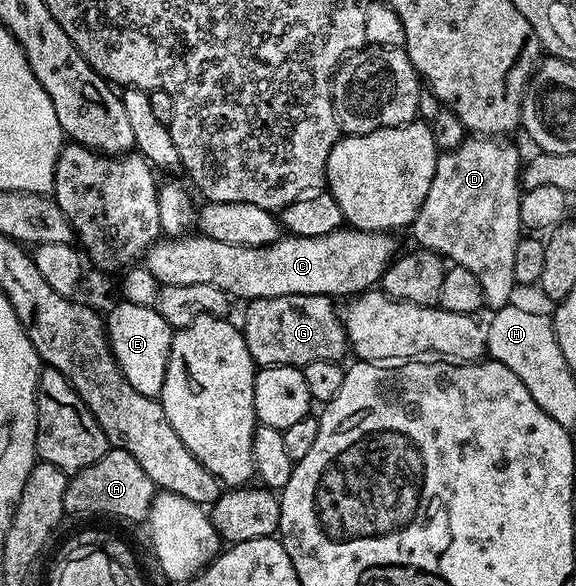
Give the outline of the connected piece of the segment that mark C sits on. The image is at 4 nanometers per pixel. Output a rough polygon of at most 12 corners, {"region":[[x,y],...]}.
{"region":[[341,227],[258,247],[161,239],[161,285],[210,283],[245,302],[351,298],[381,280],[391,232]]}

